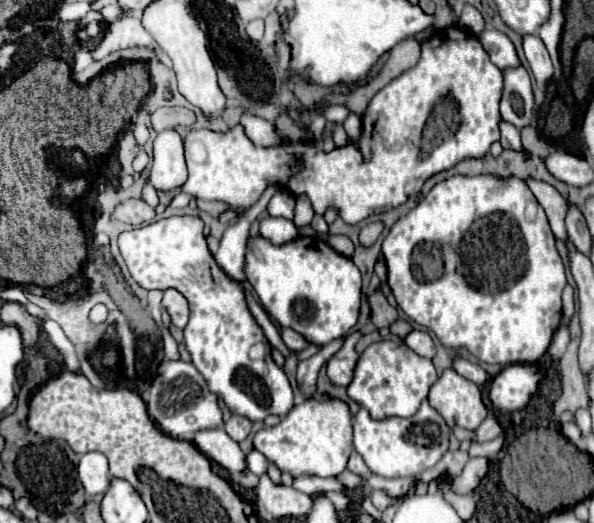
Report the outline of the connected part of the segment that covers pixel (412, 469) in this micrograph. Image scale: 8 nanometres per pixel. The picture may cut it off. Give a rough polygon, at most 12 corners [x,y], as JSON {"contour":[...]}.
{"contour":[[424,399],[408,419],[354,417],[354,449],[382,477],[412,477],[452,429]]}

